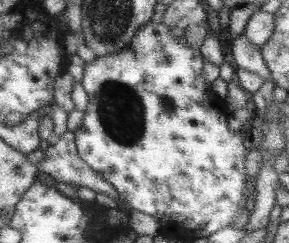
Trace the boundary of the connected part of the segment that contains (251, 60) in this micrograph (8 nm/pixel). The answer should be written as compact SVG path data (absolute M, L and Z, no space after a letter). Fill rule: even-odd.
M243 32L236 38L231 39L230 44L233 64L237 66L237 69L242 69L259 76L262 83L269 78L270 73L262 60L260 49L253 46L253 44L245 38Z

